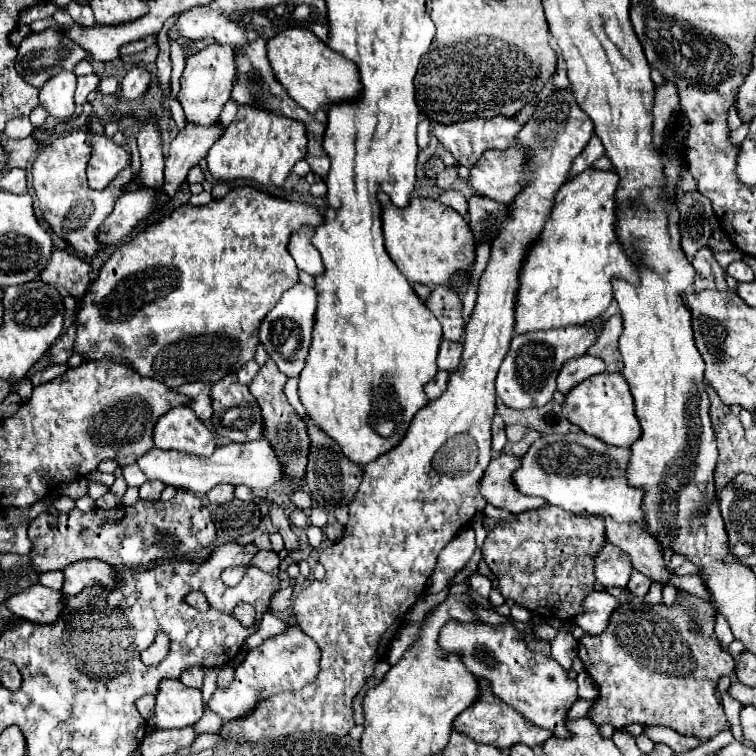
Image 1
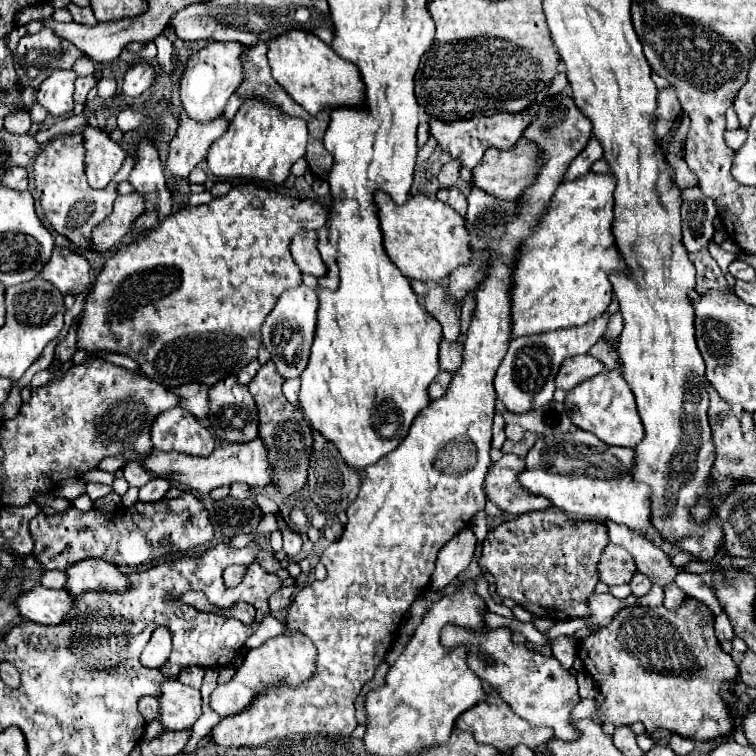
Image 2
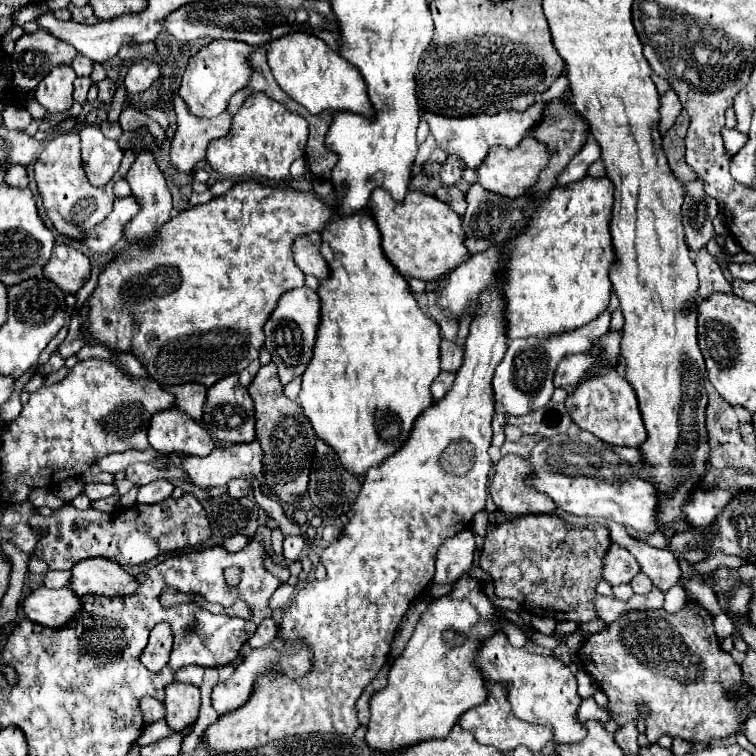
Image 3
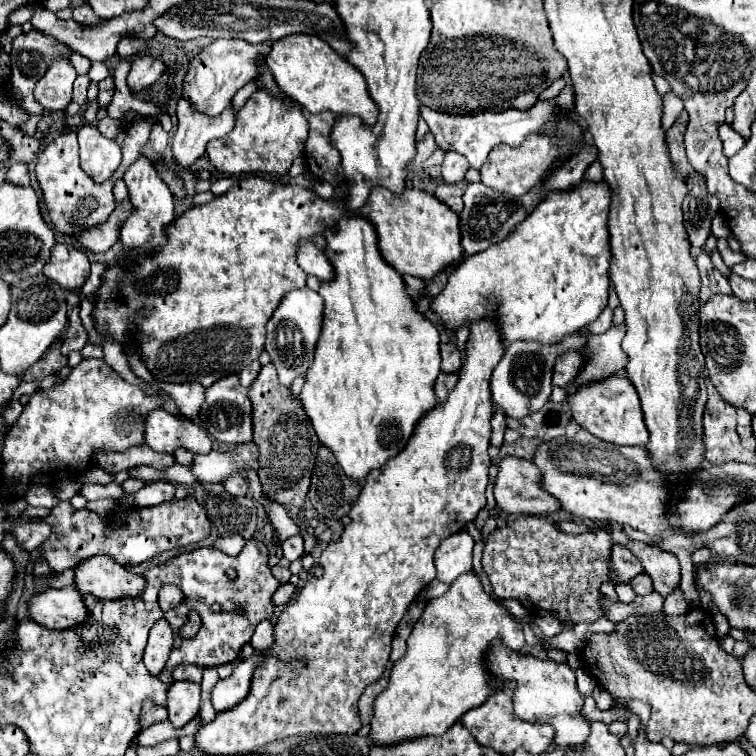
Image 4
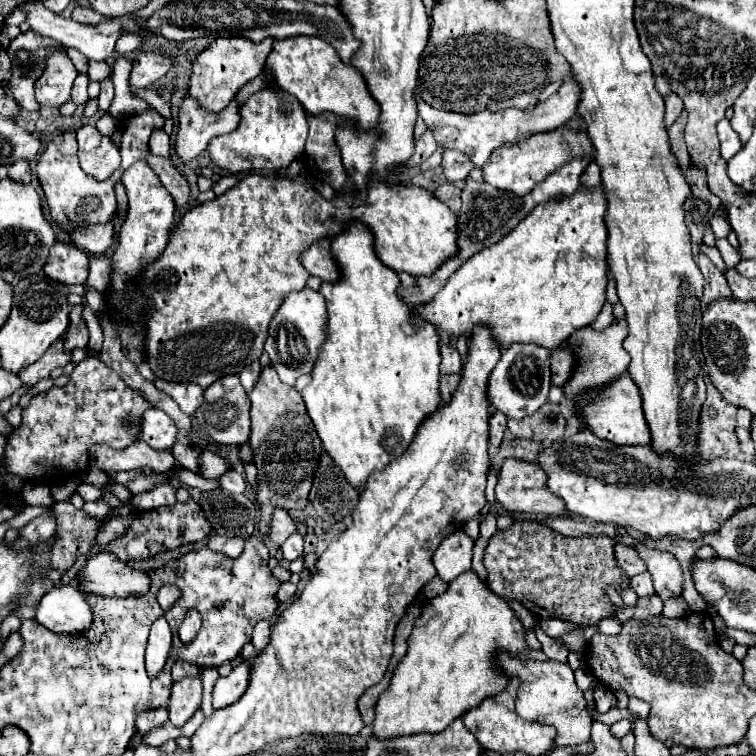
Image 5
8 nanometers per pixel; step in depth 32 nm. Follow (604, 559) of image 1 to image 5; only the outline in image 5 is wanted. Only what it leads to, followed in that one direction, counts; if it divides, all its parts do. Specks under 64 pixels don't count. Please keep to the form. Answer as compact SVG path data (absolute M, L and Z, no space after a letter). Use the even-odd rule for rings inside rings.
M616 544L616 546L614 546L614 556L616 556L618 568L622 570L622 574L624 574L626 578L632 578L632 576L636 576L636 574L640 574L640 572L646 570L646 568L644 568L644 562L640 560L640 556L636 556L634 548L630 548L630 546Z

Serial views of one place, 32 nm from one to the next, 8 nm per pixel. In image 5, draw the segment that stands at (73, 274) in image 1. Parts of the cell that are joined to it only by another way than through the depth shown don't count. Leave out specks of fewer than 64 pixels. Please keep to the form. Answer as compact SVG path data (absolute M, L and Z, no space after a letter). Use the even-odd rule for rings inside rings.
M56 242L52 246L48 264L44 266L44 274L66 286L84 284L88 278L88 256L84 250L72 244Z

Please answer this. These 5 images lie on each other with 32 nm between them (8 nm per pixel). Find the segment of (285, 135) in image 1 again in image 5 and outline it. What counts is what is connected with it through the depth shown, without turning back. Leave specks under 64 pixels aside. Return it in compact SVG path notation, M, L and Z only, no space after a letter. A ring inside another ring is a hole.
M262 88L240 108L240 124L228 136L218 136L208 144L210 158L222 170L240 172L278 172L286 170L294 158L304 152L308 136L306 112L286 92L268 92Z

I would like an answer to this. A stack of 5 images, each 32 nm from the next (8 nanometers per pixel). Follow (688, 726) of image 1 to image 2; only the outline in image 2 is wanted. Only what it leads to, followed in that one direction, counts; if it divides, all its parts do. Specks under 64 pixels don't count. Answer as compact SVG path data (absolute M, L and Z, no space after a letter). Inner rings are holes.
M686 596L676 610L666 610L664 606L624 606L612 618L610 626L580 640L578 658L584 662L586 672L594 678L604 696L604 702L598 704L598 722L612 722L614 726L642 722L648 734L656 728L666 728L684 738L702 742L728 734L734 728L724 700L718 694L718 686L724 680L734 682L738 678L738 668L714 636L712 610L696 598Z

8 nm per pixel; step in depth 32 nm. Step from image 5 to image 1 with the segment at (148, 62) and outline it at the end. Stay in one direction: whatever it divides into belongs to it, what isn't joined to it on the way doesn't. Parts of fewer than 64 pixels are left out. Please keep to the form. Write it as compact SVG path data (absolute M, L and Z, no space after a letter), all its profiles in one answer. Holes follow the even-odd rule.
M136 66L124 76L124 80L120 84L120 94L126 100L136 100L146 92L148 84L150 84L150 72L142 66Z

